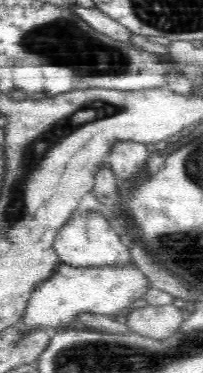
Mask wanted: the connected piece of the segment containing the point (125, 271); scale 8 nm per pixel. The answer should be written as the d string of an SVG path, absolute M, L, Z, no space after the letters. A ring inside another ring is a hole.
M60 262L53 276L32 291L20 323L25 330L48 328L52 332L75 327L75 321L80 314L119 313L138 298L144 297L149 288L150 280L146 279L134 263L123 263L120 266L73 267Z

